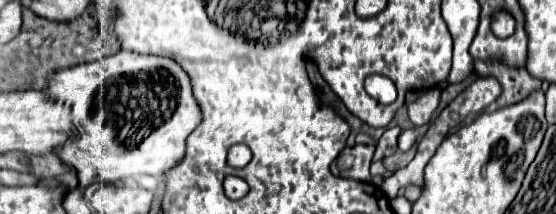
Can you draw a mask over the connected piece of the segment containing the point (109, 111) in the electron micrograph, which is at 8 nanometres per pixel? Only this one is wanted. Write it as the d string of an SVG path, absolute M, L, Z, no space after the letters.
M121 51L107 59L107 69L101 61L93 61L55 71L47 77L43 93L51 101L73 109L83 105L89 109L89 115L103 117L105 121L105 125L73 121L77 135L53 151L61 163L77 171L79 187L137 175L163 175L165 169L173 169L181 161L185 137L201 123L189 77L167 57Z

